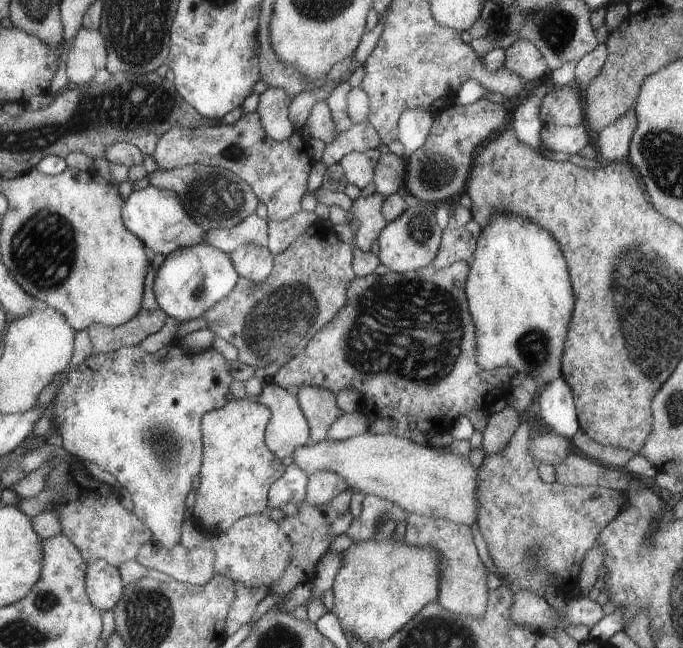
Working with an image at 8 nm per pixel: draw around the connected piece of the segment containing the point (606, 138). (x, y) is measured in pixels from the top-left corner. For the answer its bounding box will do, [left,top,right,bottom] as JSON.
[595,110,637,164]

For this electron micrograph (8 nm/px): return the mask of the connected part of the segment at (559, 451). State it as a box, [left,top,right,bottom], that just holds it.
[529,434,573,468]

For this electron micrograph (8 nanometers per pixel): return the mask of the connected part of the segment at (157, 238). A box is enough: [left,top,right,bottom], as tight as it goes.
[121,186,207,256]

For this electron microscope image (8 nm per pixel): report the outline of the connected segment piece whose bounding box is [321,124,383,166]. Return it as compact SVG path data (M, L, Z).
M351 124L347 132L339 132L337 138L325 146L321 162L327 166L337 164L349 152L369 152L369 150L383 150L381 138L377 136L375 128L369 124Z

